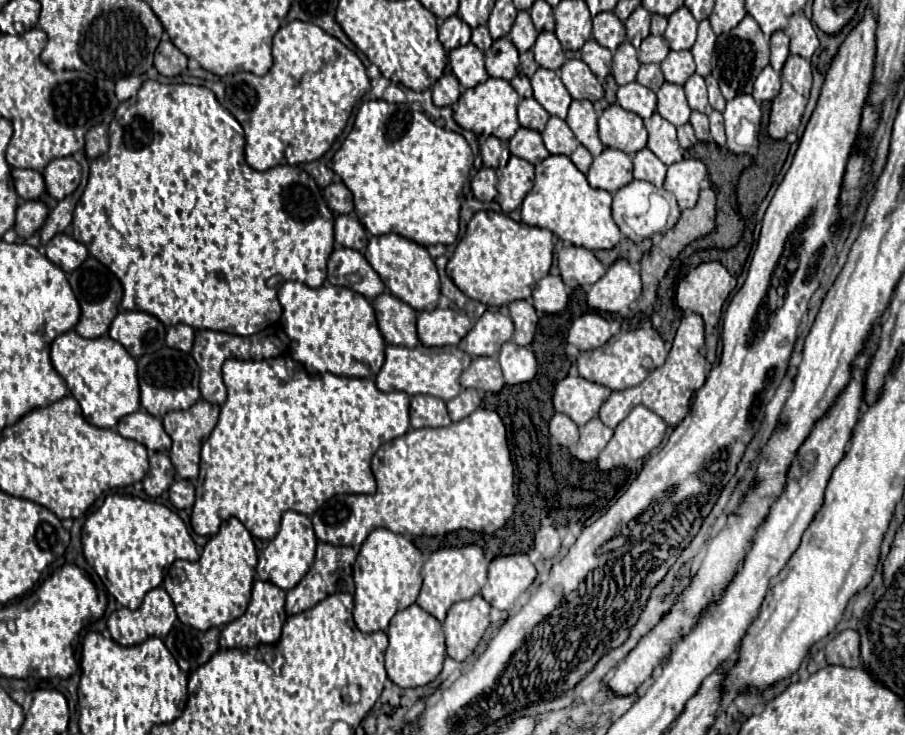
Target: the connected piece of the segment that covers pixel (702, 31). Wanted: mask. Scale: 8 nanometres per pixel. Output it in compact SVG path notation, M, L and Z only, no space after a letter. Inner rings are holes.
M702 20L698 26L698 38L692 46L694 62L696 62L696 74L708 76L710 74L710 56L716 44L716 34L712 32L712 26L708 20Z

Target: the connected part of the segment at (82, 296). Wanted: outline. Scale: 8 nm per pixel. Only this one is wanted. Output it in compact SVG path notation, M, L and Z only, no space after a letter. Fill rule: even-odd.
M90 256L90 258L86 258L86 262L80 268L76 268L74 272L68 274L68 282L82 308L82 316L80 316L80 322L76 324L76 332L82 338L98 338L98 336L106 334L110 328L110 322L120 312L120 300L122 300L120 280L104 264L100 264L96 258Z

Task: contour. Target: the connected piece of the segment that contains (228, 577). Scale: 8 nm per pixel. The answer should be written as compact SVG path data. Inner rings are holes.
M236 518L222 522L220 532L208 540L200 560L176 560L166 576L164 588L170 594L178 620L196 630L224 626L244 614L256 576L256 546L250 532Z

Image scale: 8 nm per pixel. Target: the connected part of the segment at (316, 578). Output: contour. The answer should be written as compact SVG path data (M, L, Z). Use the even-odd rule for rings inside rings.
M326 542L317 544L314 564L310 566L308 574L292 588L288 590L286 596L286 614L298 614L304 612L312 606L316 606L320 600L334 592L354 592L354 582L352 582L352 564L356 560L356 550L352 546L334 546Z

